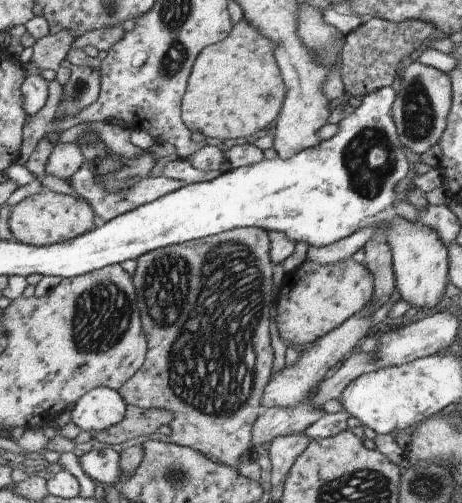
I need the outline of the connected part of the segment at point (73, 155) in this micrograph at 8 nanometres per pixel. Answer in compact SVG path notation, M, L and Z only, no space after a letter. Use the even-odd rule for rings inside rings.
M58 143L51 152L45 172L67 181L84 164L85 158L82 150L76 143Z

